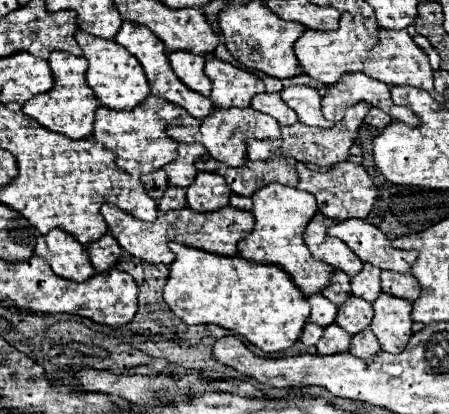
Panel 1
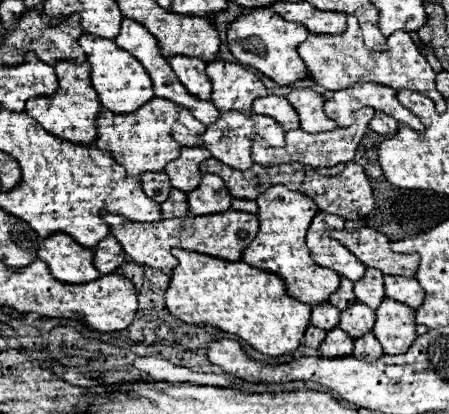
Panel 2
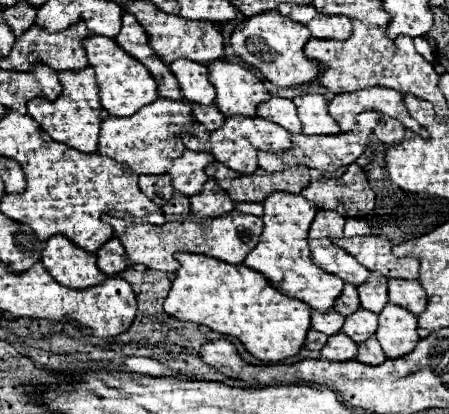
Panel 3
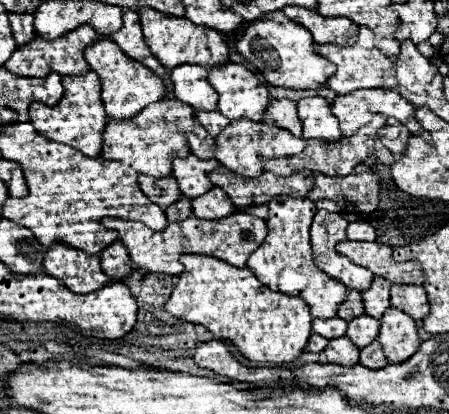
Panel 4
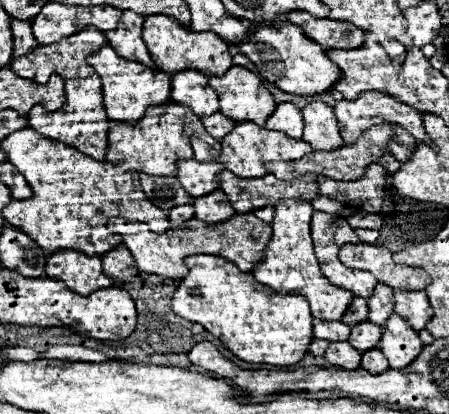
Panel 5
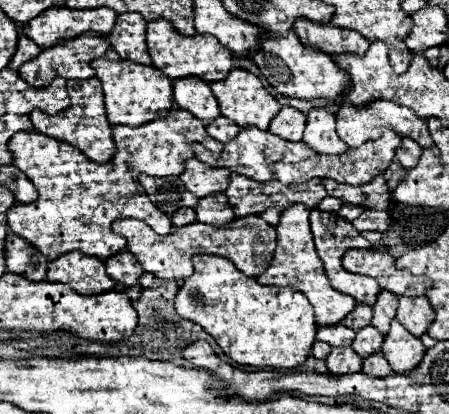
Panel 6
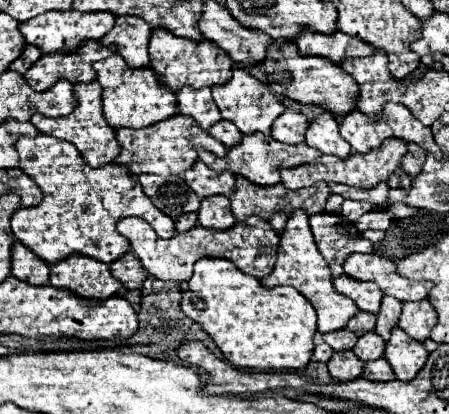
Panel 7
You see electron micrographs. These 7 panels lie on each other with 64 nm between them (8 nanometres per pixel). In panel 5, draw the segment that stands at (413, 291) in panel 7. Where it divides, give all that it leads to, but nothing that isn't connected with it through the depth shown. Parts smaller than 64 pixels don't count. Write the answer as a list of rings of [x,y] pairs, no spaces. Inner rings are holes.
[[[364,242],[344,244],[344,248],[340,248],[340,260],[344,260],[348,268],[372,272],[378,282],[384,282],[390,288],[422,290],[430,282],[426,272],[422,278],[422,268],[396,264],[392,260],[392,252],[386,246],[364,244]]]

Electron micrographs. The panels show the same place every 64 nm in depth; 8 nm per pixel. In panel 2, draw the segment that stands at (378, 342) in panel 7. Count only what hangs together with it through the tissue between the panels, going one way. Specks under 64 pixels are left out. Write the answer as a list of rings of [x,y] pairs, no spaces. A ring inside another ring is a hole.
[[[354,302],[340,312],[340,328],[348,332],[348,336],[352,338],[358,338],[370,332],[374,326],[374,320],[376,320],[376,312],[360,302]]]

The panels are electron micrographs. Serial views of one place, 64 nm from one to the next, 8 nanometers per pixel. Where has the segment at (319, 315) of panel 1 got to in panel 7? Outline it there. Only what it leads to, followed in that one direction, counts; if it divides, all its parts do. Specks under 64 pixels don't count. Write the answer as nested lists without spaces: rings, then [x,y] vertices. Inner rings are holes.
[[[342,328],[336,332],[326,332],[326,334],[322,334],[322,338],[334,350],[352,350],[356,346],[356,340],[358,340],[358,336],[348,328]]]

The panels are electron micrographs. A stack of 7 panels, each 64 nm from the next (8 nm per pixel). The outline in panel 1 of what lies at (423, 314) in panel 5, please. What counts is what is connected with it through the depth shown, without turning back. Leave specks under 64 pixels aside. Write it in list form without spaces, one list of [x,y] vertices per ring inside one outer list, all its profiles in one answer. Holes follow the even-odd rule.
[[[382,272],[380,280],[382,280],[382,290],[386,294],[406,298],[406,300],[416,300],[420,296],[420,284],[410,272],[408,274]]]

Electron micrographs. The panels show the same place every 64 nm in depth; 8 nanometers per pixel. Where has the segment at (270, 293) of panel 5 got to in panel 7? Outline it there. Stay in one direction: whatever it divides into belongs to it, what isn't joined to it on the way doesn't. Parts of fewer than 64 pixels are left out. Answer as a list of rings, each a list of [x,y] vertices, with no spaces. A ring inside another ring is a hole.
[[[200,258],[196,264],[194,264],[194,274],[192,278],[188,280],[188,290],[182,292],[182,300],[180,300],[180,310],[194,322],[198,322],[202,326],[202,330],[206,330],[210,334],[210,338],[216,342],[216,346],[222,350],[224,358],[228,362],[232,362],[234,366],[238,368],[254,368],[254,370],[300,370],[304,368],[308,362],[310,362],[310,356],[312,356],[312,350],[314,350],[314,334],[316,334],[316,312],[312,308],[312,304],[292,286],[274,286],[274,288],[266,288],[262,286],[256,278],[252,276],[246,276],[244,272],[240,272],[232,262],[224,260],[224,258]]]

